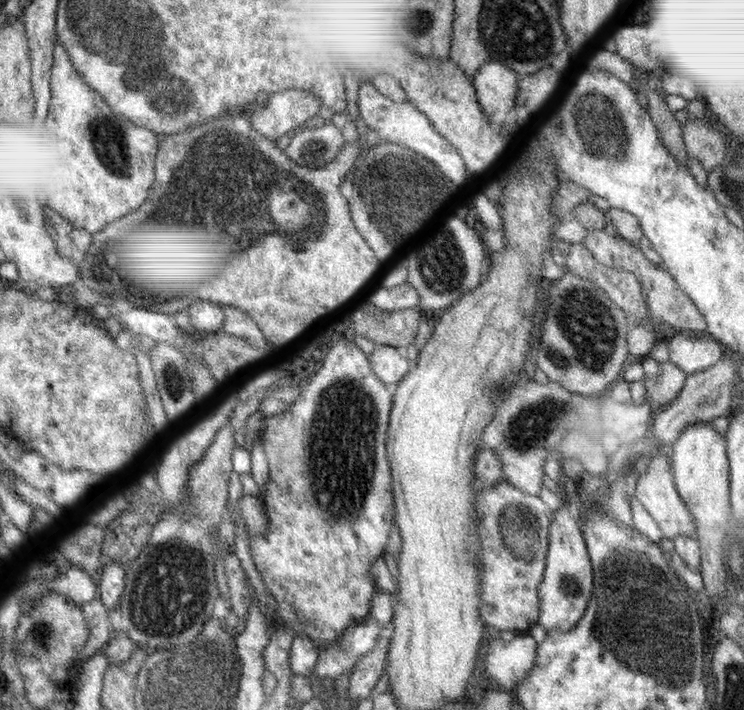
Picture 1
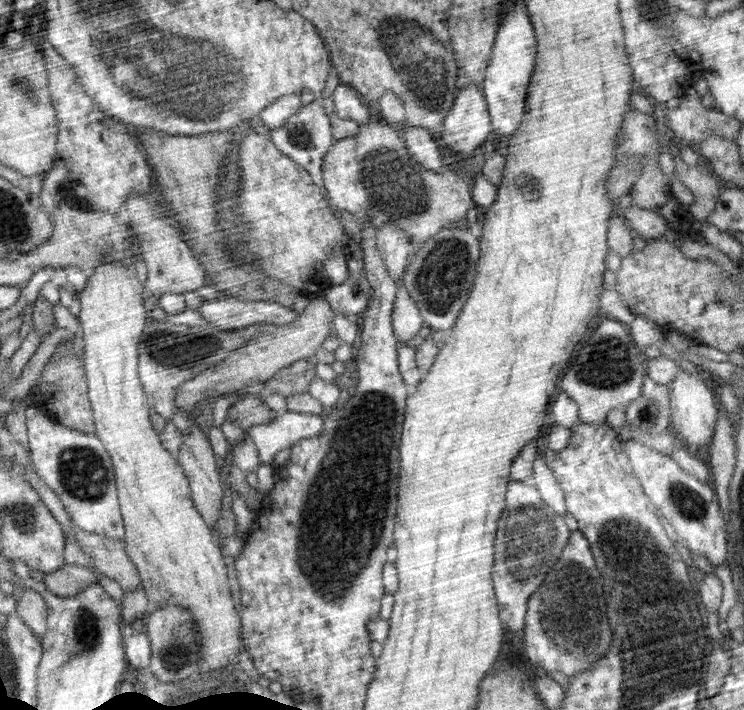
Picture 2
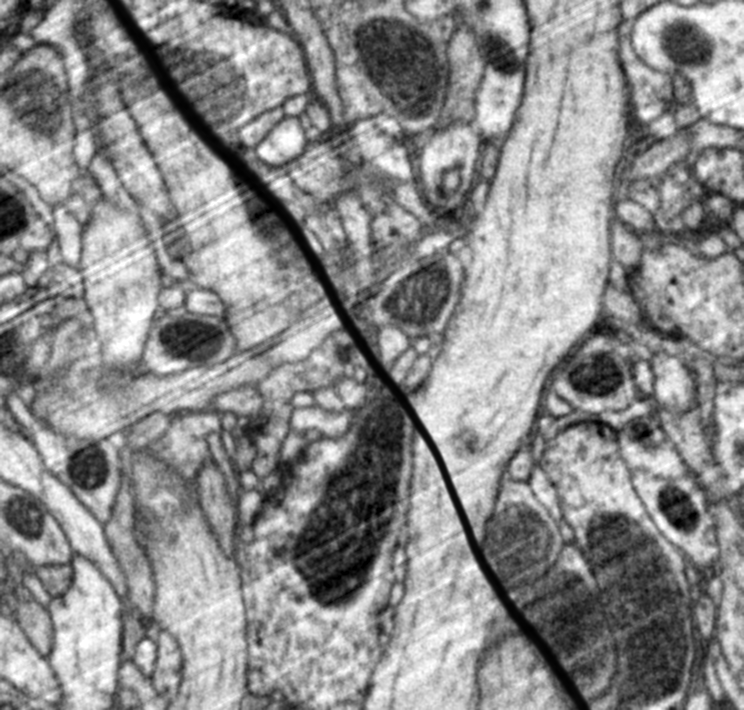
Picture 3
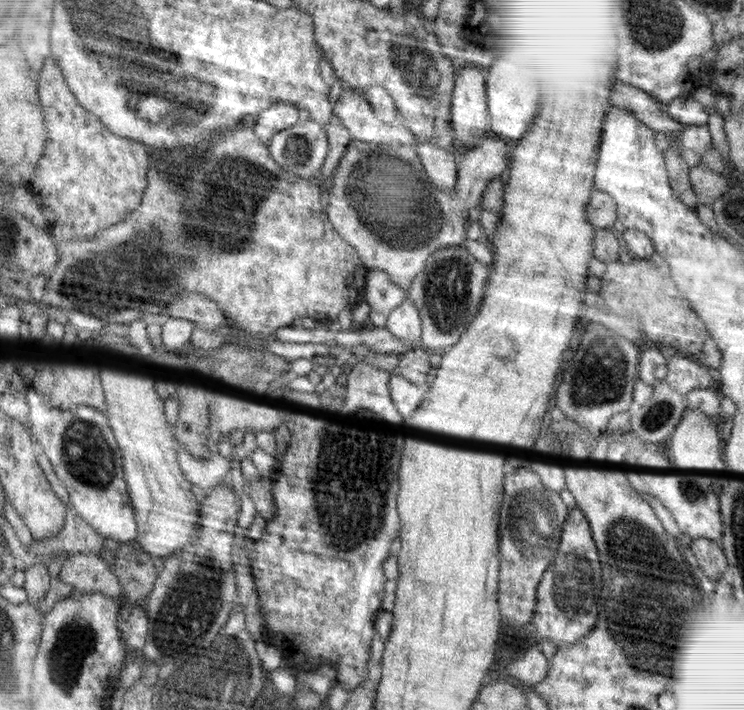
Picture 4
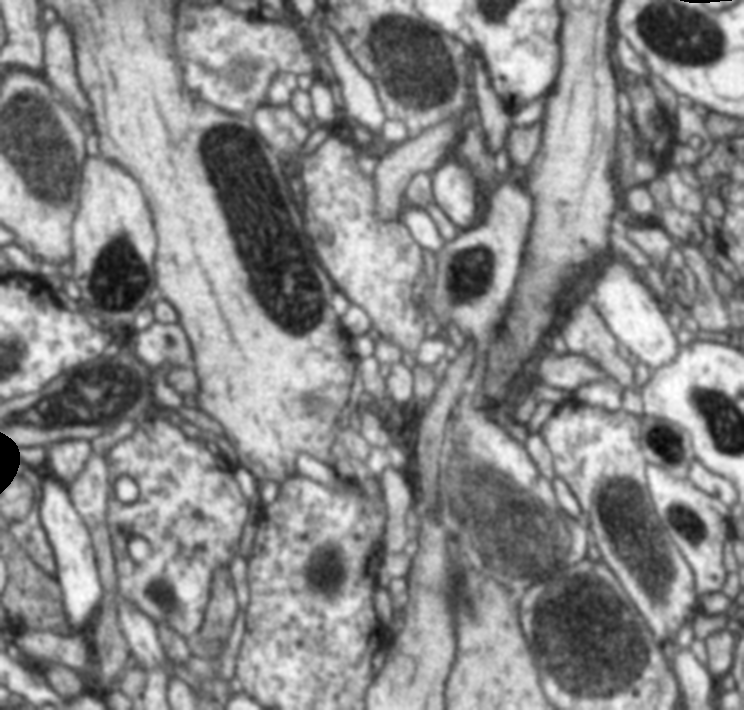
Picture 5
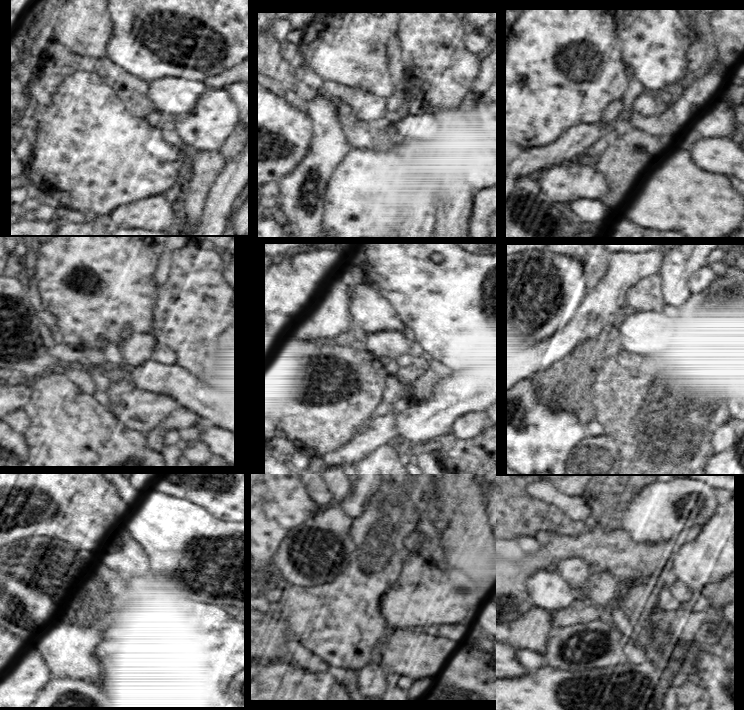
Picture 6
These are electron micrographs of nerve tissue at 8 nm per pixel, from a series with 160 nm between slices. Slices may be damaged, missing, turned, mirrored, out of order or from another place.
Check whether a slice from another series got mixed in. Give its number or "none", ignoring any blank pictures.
6

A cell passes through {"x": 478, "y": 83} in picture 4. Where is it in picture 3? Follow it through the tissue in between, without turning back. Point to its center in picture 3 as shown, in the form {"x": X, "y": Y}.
{"x": 456, "y": 148}

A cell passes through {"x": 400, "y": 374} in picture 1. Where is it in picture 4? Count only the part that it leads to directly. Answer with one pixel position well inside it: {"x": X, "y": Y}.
{"x": 407, "y": 395}

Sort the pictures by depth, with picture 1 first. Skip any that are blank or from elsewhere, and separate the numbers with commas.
1, 4, 2, 3, 5

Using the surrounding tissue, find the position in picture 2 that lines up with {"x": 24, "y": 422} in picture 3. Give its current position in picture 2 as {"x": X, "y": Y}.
{"x": 19, "y": 425}

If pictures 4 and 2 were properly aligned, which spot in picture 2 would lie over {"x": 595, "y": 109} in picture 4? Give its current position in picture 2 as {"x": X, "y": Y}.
{"x": 597, "y": 100}

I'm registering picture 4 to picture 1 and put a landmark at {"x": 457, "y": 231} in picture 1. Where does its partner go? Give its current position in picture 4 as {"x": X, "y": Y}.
{"x": 472, "y": 266}

